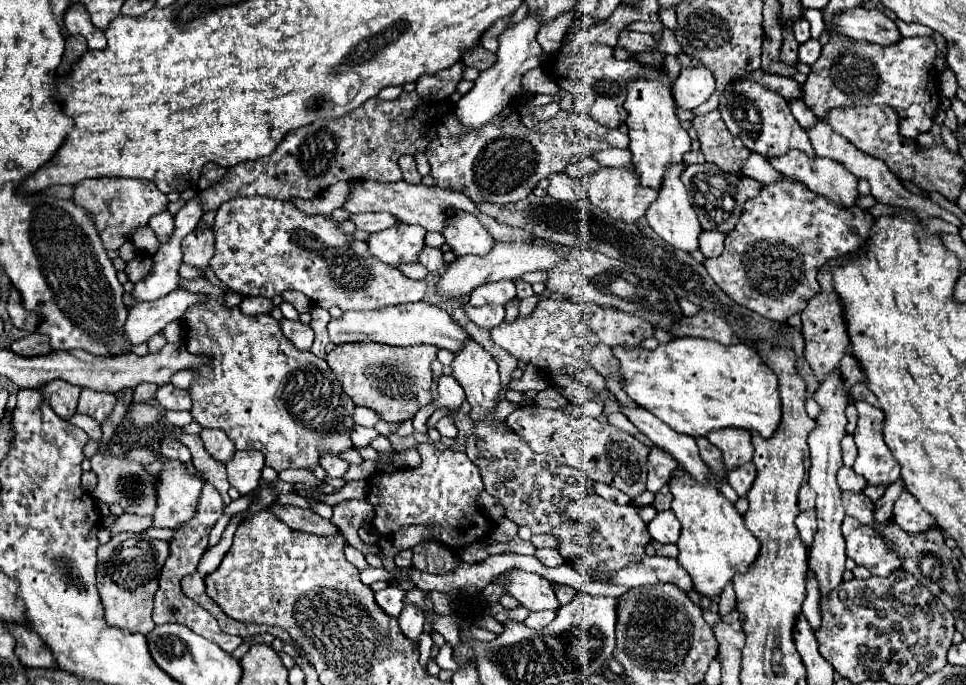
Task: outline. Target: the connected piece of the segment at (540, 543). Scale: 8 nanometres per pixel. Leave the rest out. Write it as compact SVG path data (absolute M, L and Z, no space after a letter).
M539 534L539 536L533 536L531 542L537 546L537 548L557 548L557 540L555 536L549 536L549 534Z

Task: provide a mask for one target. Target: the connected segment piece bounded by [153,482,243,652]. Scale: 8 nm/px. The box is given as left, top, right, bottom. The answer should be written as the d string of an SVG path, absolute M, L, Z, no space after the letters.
M209 482L203 484L203 492L201 492L201 500L199 500L199 516L195 516L195 520L191 520L191 524L187 524L187 528L179 528L175 530L175 538L173 542L169 544L171 546L171 552L169 552L169 558L161 570L161 576L159 576L159 590L155 594L155 608L153 608L153 622L155 624L167 624L167 622L177 622L177 624L183 624L187 628L191 628L195 634L215 642L221 650L225 652L233 652L243 640L239 636L231 636L231 634L225 634L217 620L211 616L211 612L207 612L205 608L201 608L197 602L189 600L183 590L181 590L181 580L189 574L193 574L197 570L197 564L201 560L201 556L205 554L207 550L207 538L209 538L209 532L211 528L215 526L215 522L223 516L223 510L225 510L225 502L219 494L219 490L215 486L211 486Z

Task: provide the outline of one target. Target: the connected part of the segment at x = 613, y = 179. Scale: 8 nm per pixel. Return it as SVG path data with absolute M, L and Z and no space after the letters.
M599 168L599 172L589 174L583 178L587 184L587 194L591 198L591 204L607 212L611 218L621 218L623 222L637 222L645 216L647 208L655 202L657 192L653 188L645 188L639 182L639 176L635 170L629 168Z

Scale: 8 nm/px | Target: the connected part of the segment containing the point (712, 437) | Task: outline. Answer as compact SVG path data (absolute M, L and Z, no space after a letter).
M723 428L707 434L707 440L715 444L725 462L725 470L731 472L753 458L753 444L751 444L751 434L741 428Z

